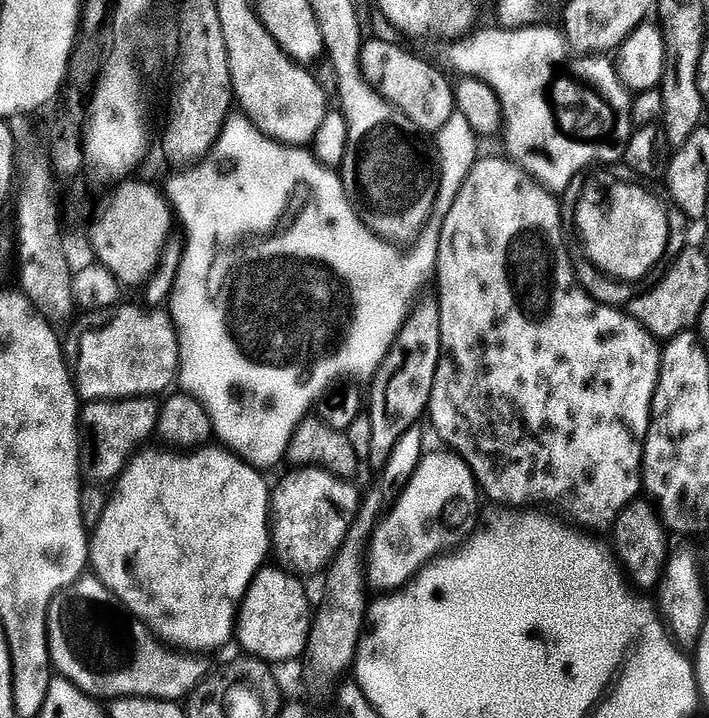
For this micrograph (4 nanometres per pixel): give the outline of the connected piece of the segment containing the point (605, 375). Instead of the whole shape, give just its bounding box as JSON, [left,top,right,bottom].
[426,156,662,533]

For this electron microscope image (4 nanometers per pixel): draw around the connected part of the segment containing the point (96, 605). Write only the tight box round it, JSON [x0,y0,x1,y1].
[48,574,210,702]

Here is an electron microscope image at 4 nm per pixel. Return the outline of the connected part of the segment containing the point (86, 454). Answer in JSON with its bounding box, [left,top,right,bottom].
[78,398,160,485]

